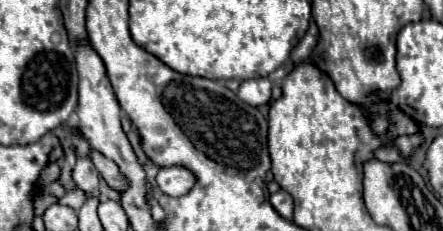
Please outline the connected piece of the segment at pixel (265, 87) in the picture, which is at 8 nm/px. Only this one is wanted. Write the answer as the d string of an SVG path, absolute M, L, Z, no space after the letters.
M258 77L258 79L248 79L248 81L242 81L240 83L240 89L236 93L244 103L248 105L264 105L270 101L270 95L272 95L272 85L266 77Z

